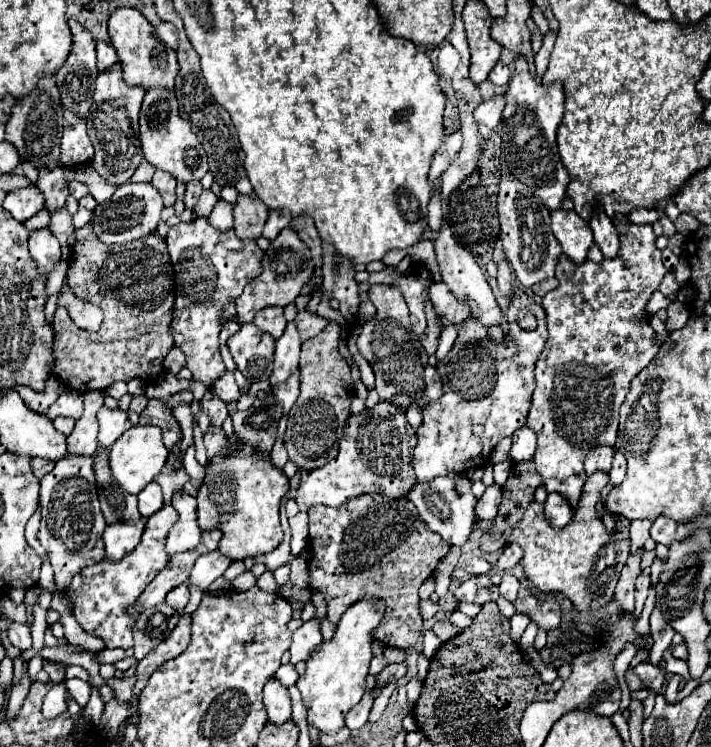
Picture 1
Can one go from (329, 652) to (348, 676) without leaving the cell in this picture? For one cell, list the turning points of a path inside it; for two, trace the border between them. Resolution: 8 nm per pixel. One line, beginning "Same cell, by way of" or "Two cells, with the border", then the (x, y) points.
Same cell, by way of (339, 666)

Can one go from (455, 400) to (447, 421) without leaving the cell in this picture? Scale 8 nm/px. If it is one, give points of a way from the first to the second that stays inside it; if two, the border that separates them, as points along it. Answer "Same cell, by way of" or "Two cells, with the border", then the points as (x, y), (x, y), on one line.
Same cell, by way of (447, 411)

